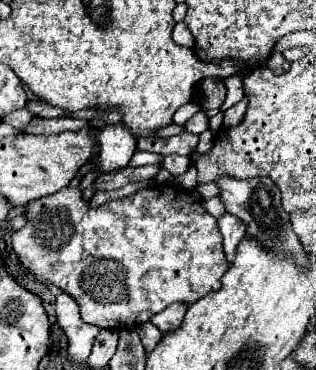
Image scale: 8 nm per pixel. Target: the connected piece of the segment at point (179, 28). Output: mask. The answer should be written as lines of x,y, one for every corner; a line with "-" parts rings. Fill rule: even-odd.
184,21
176,23
174,31
172,31
172,39
178,43
178,45
184,45
184,47
192,47
194,45
194,39
192,39
192,33
188,29
188,25

